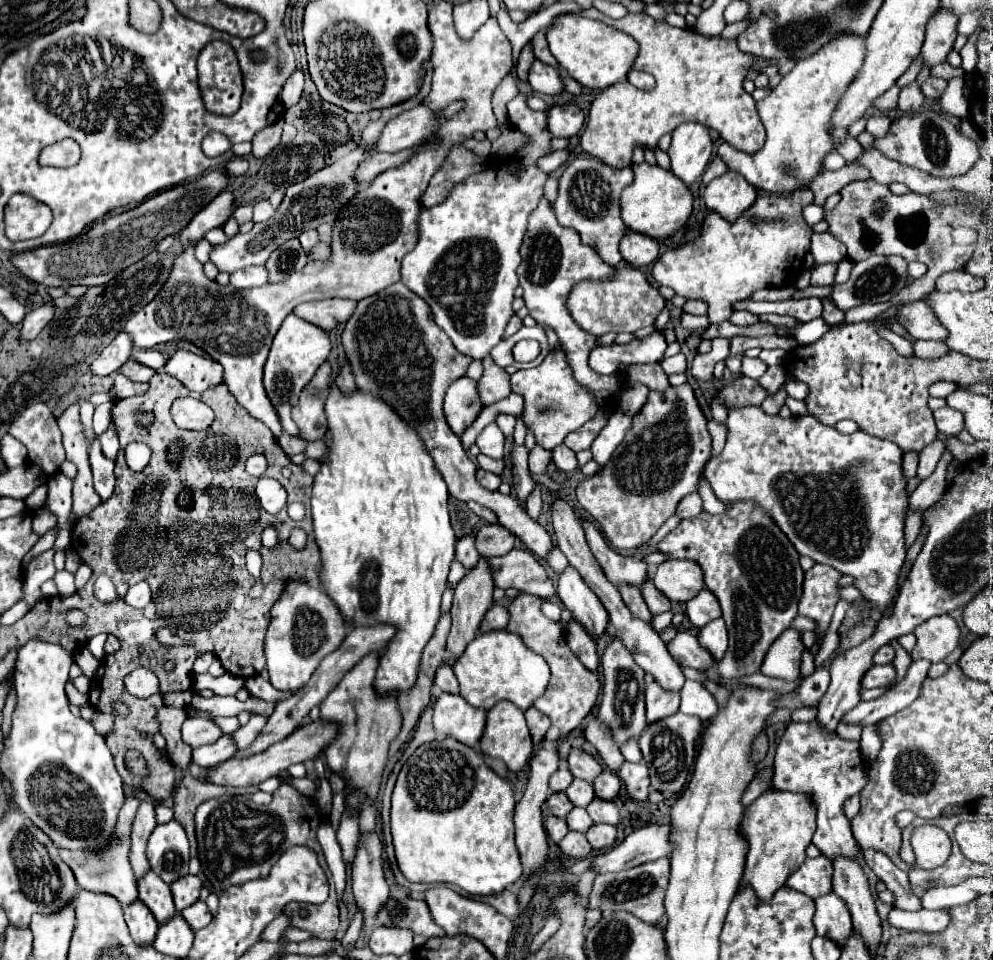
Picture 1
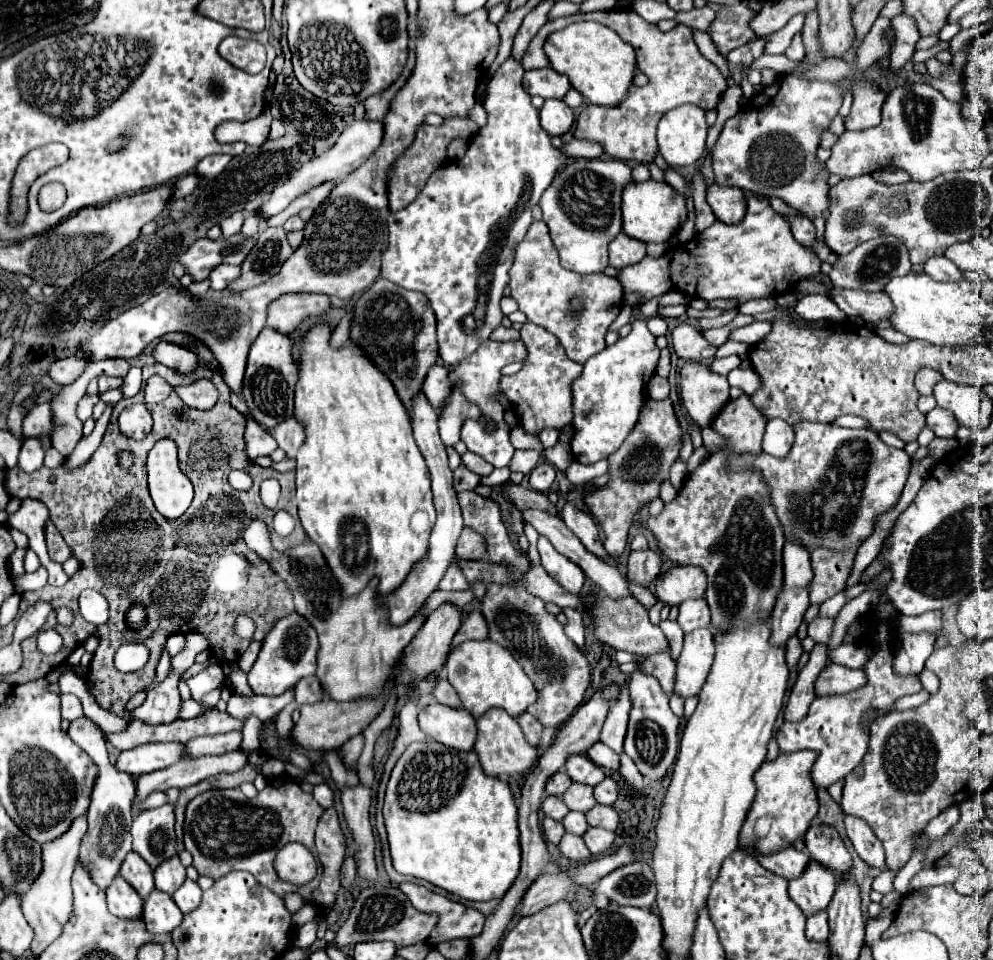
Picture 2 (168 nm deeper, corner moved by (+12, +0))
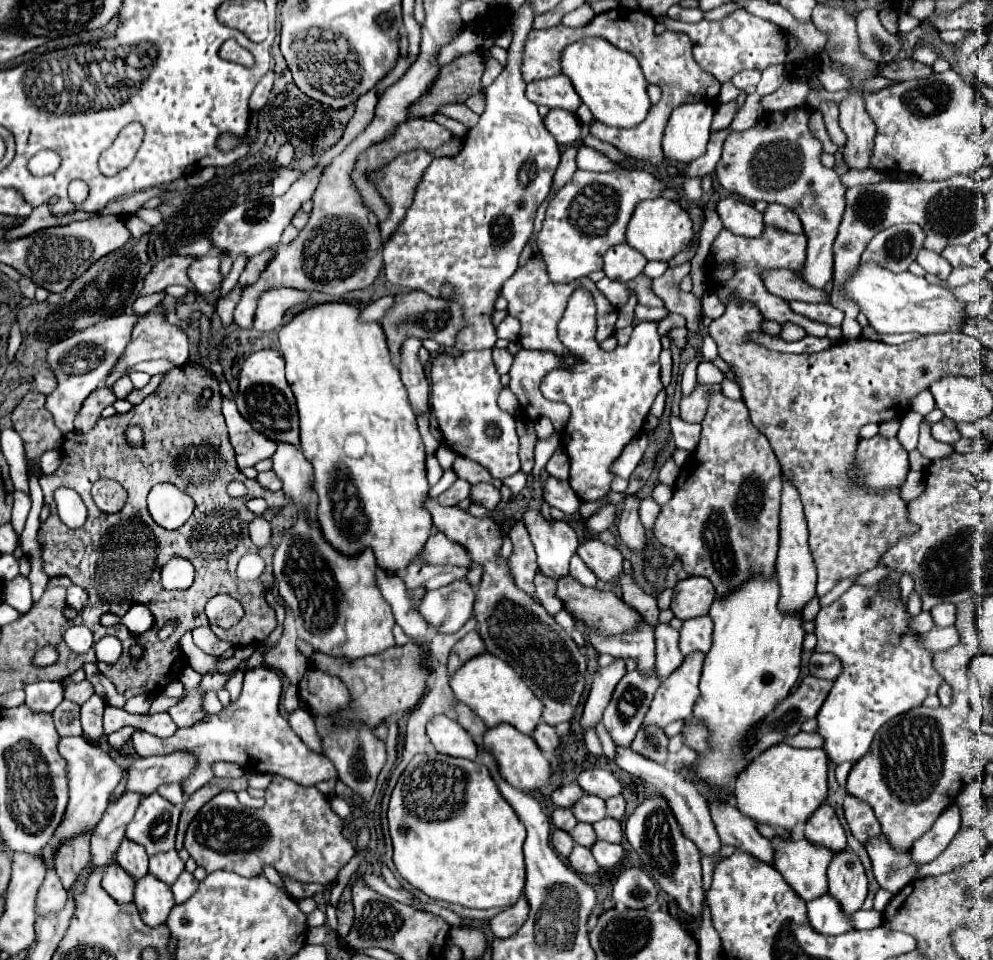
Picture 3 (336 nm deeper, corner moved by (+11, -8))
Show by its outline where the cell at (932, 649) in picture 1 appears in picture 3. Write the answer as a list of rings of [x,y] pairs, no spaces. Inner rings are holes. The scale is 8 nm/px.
[[[937,605],[931,609],[931,617],[933,617],[933,623],[935,625],[953,625],[951,621],[951,607],[953,607],[953,617],[955,617],[955,605]]]

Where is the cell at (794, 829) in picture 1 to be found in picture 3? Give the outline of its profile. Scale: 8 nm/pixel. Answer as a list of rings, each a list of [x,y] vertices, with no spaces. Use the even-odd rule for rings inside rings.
[[[773,745],[761,753],[737,777],[735,799],[737,809],[771,827],[781,827],[791,833],[797,823],[807,823],[809,817],[825,803],[827,797],[827,757],[821,749],[795,749],[789,745]]]

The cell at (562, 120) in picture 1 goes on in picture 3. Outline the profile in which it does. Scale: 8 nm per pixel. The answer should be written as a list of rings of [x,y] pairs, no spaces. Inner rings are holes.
[[[551,109],[543,119],[543,123],[559,145],[573,145],[579,139],[581,125],[575,113],[563,109]]]

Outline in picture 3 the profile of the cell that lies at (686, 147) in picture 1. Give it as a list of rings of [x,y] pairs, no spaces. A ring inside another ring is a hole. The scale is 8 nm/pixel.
[[[687,103],[671,113],[663,133],[663,153],[669,161],[689,165],[705,153],[713,111],[711,103]]]

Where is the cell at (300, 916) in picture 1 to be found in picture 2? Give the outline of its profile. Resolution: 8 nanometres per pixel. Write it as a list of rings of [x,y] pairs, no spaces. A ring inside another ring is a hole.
[[[270,779],[266,789],[254,799],[246,799],[240,789],[210,789],[198,795],[186,807],[184,821],[184,845],[192,851],[194,867],[200,875],[218,879],[230,871],[248,871],[262,885],[284,897],[290,891],[300,893],[306,903],[312,903],[312,889],[318,887],[322,865],[318,861],[318,875],[308,885],[292,885],[282,881],[274,869],[276,853],[288,843],[302,843],[310,851],[314,847],[314,831],[324,809],[316,803],[312,793],[304,793],[300,783],[286,779]]]

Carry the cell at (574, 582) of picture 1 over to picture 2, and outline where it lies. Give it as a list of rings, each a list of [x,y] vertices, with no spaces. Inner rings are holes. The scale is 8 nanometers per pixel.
[[[540,535],[538,537],[538,551],[542,557],[542,567],[570,593],[580,593],[582,591],[582,583],[584,583],[584,573],[582,569],[572,563],[568,557],[564,557],[562,553],[558,553],[552,543]]]

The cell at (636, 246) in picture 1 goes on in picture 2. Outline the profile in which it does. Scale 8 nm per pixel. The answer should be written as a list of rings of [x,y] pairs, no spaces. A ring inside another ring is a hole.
[[[620,233],[610,243],[608,255],[610,255],[610,267],[622,269],[622,267],[634,265],[634,263],[638,263],[638,261],[642,261],[646,257],[646,243],[636,241],[636,239],[626,237],[624,233]]]

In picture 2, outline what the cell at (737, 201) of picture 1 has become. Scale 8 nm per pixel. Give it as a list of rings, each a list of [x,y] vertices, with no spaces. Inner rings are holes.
[[[712,185],[708,189],[708,205],[712,207],[718,221],[726,225],[738,225],[746,213],[746,197],[738,187],[720,187]]]

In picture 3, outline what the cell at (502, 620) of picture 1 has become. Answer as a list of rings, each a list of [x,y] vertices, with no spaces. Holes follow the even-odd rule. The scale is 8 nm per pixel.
[[[469,631],[463,639],[459,639],[459,641],[453,645],[453,649],[451,649],[451,653],[449,653],[449,663],[447,663],[449,675],[451,675],[459,665],[463,665],[467,659],[471,659],[471,657],[483,653],[483,651],[485,651],[485,645],[483,645],[479,633],[477,633],[477,631]]]

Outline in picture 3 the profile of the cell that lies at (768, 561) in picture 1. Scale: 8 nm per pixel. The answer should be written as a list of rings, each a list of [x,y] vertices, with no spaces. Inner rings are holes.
[[[723,393],[711,395],[707,417],[701,425],[701,441],[681,467],[673,497],[661,507],[653,525],[653,535],[661,545],[675,551],[687,575],[707,577],[713,583],[717,597],[727,597],[751,579],[751,571],[757,577],[765,577],[765,581],[775,573],[779,549],[781,467],[767,437],[753,427],[743,401],[731,401]]]

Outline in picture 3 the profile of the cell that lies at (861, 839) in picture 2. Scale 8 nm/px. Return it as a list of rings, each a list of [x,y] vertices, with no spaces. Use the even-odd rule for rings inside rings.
[[[845,797],[843,809],[845,809],[847,825],[861,845],[881,835],[879,821],[873,817],[873,811],[869,809],[869,805],[863,805],[863,801],[857,801],[855,797]]]

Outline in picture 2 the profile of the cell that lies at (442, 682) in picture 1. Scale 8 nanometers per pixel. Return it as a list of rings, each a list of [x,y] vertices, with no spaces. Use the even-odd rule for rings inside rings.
[[[438,679],[434,685],[434,697],[442,703],[442,705],[450,705],[450,707],[460,707],[460,697],[456,693],[456,689],[448,683],[448,679]]]

